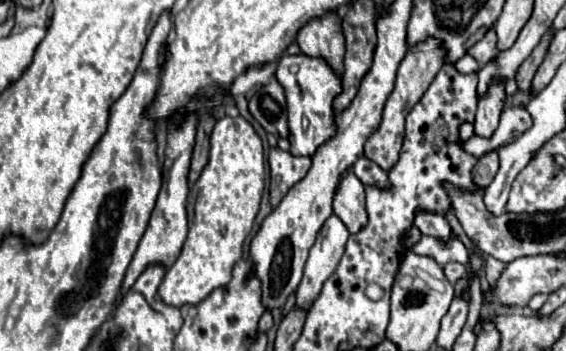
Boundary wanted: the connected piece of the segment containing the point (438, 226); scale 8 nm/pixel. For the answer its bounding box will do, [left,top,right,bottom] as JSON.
[413,209,451,239]

